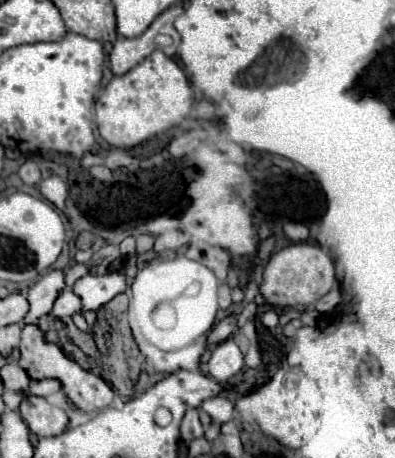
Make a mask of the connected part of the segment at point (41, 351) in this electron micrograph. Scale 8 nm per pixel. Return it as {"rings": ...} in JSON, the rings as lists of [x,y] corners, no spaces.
{"rings":[[[25,324],[25,326],[23,326],[19,350],[21,350],[19,366],[27,372],[27,376],[29,376],[33,382],[45,380],[45,378],[55,378],[55,380],[59,380],[59,382],[61,382],[61,388],[63,388],[63,392],[65,392],[65,396],[67,396],[67,400],[69,400],[73,406],[77,406],[79,416],[73,416],[71,418],[71,424],[69,424],[64,432],[71,430],[71,428],[77,428],[77,426],[81,426],[81,424],[87,424],[87,422],[89,422],[88,413],[89,420],[91,420],[93,416],[97,416],[97,414],[99,414],[101,410],[105,410],[105,408],[121,410],[129,400],[133,400],[133,398],[121,396],[117,391],[113,390],[101,376],[83,370],[75,360],[71,360],[71,358],[61,350],[61,346],[49,344],[49,342],[45,340],[45,334],[41,332],[41,328],[39,328],[37,324]]]}

